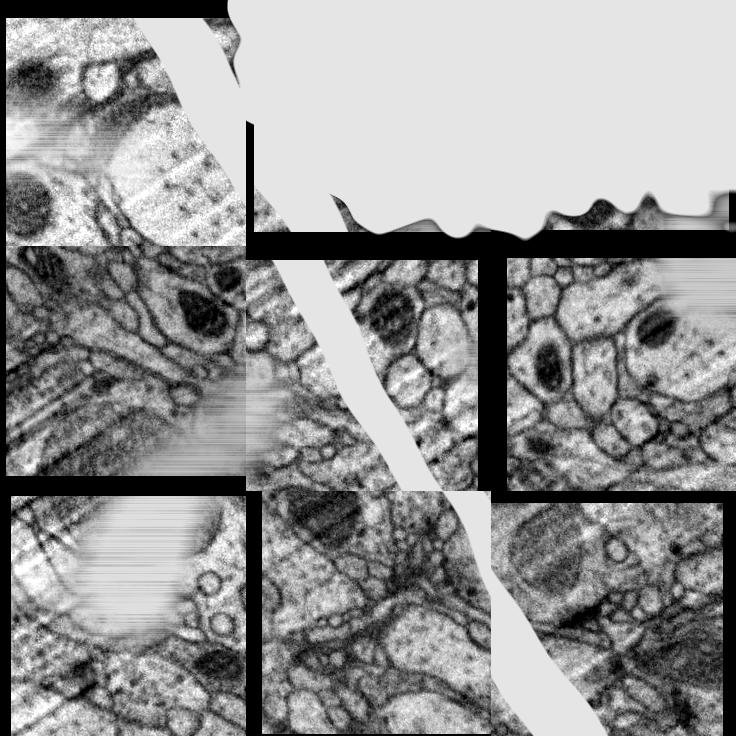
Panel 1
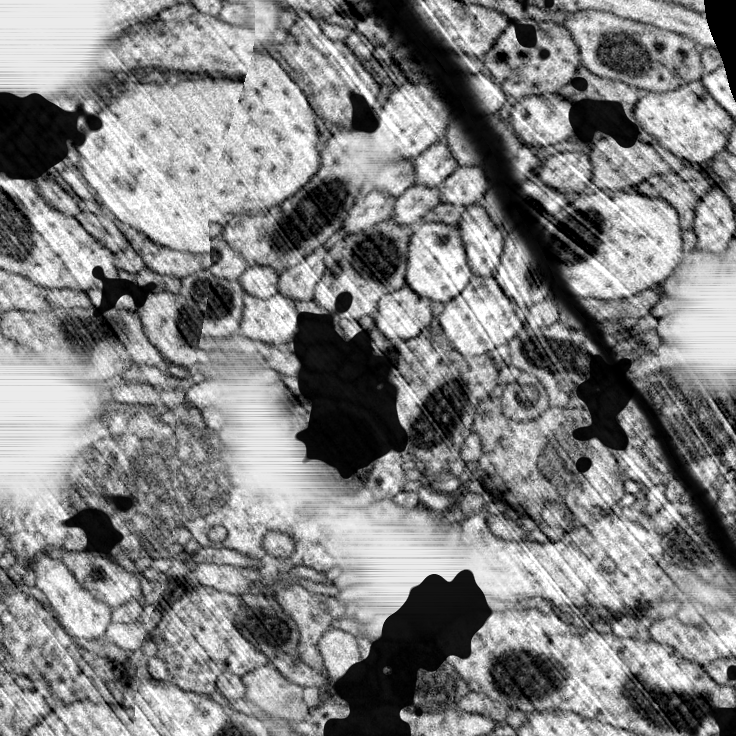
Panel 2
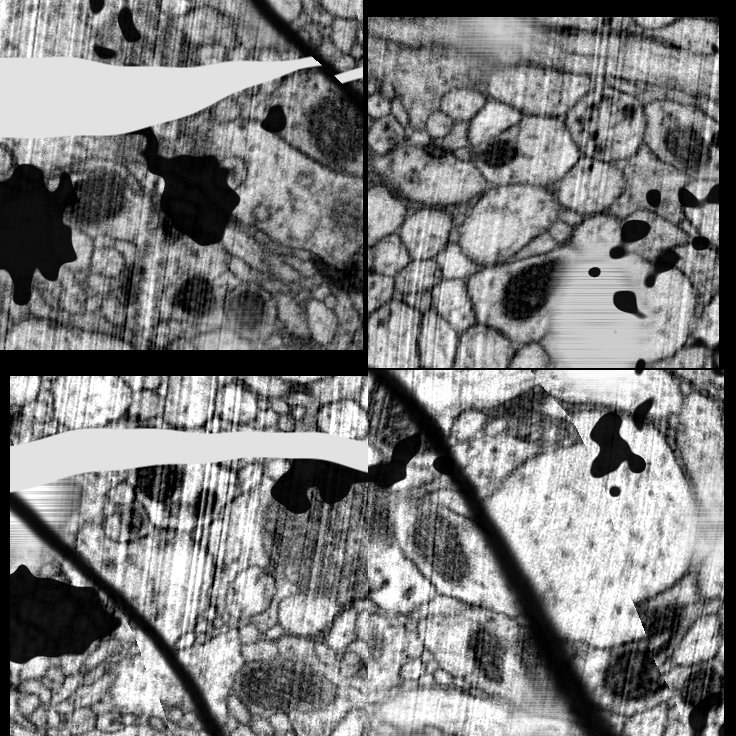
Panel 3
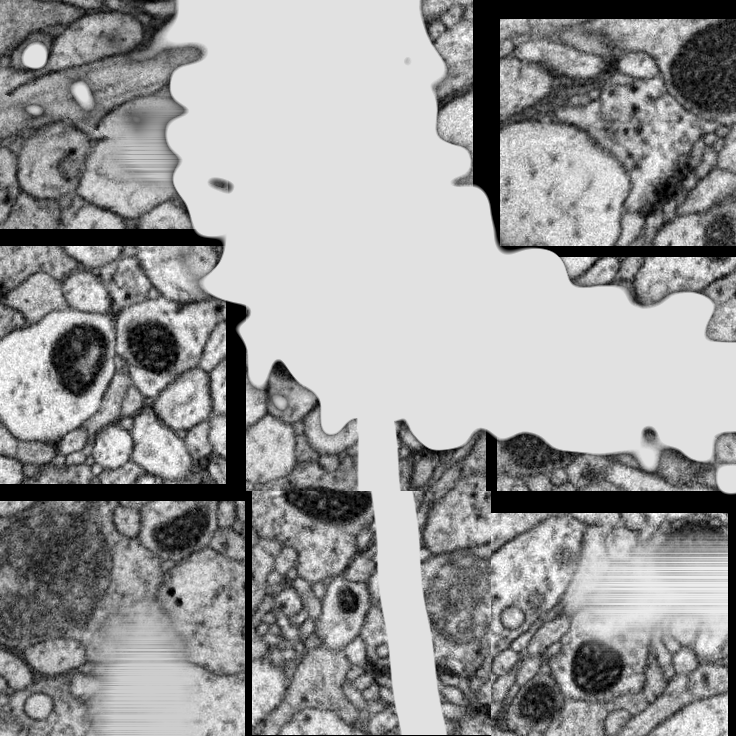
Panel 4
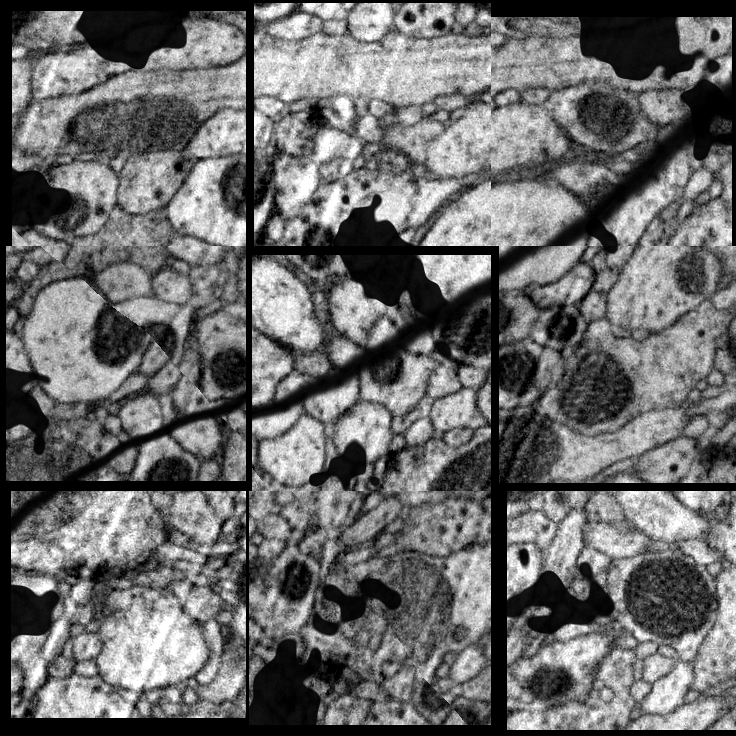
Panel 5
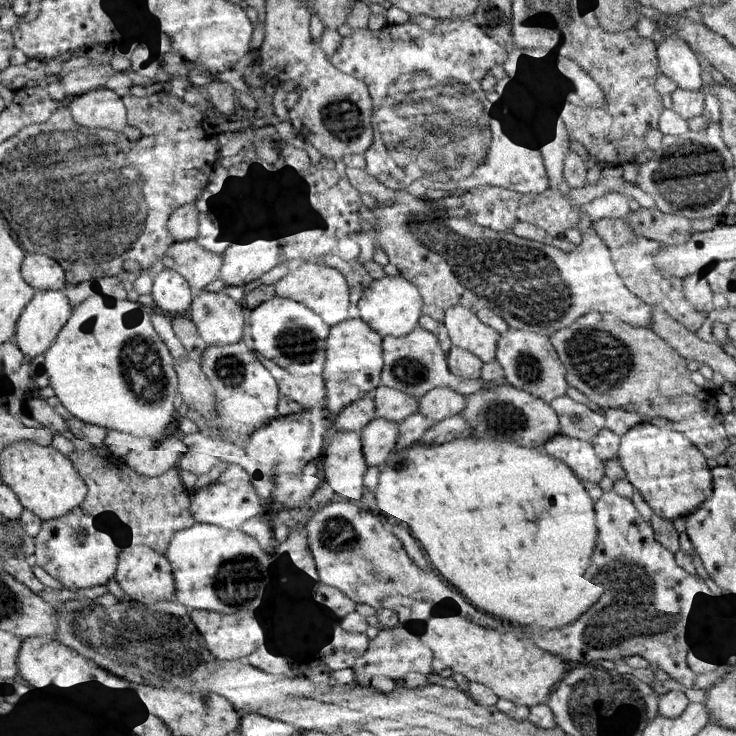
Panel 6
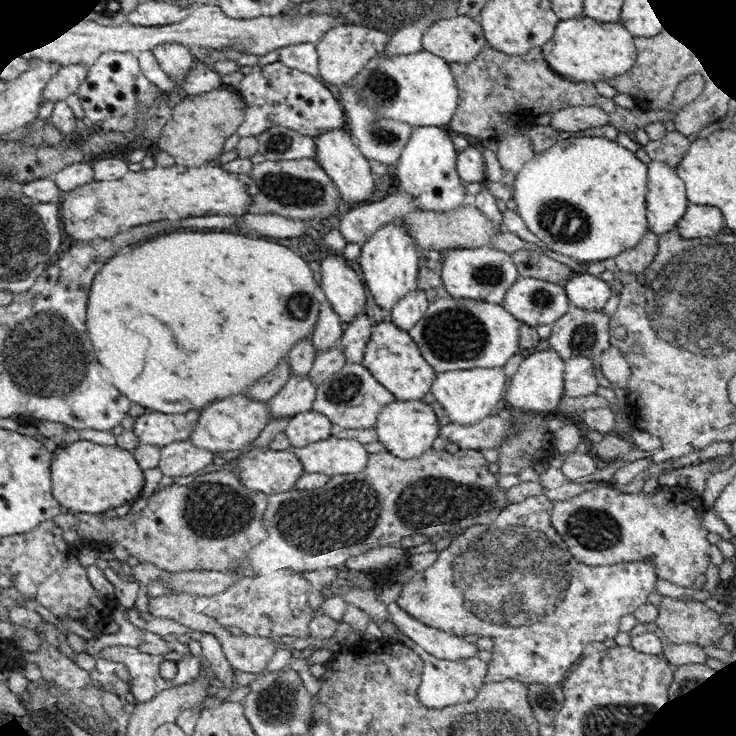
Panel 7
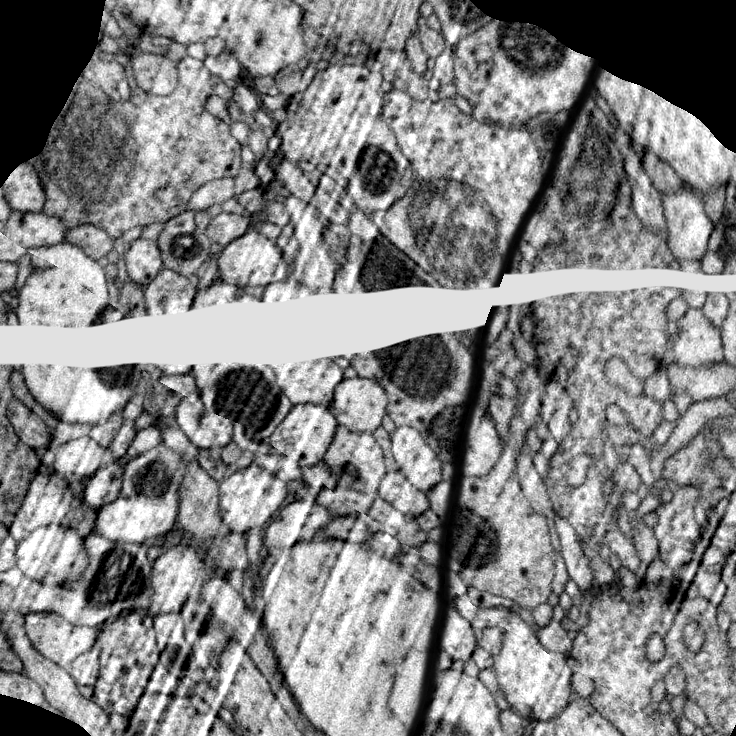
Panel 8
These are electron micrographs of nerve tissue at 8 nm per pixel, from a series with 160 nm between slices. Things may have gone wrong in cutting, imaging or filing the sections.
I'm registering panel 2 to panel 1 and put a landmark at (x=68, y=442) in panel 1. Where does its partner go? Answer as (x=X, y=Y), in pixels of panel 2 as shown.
(x=81, y=473)

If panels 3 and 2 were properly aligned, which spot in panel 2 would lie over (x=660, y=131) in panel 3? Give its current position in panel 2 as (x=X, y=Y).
(x=599, y=55)

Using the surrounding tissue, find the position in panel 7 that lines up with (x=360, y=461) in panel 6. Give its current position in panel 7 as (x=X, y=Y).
(x=328, y=280)

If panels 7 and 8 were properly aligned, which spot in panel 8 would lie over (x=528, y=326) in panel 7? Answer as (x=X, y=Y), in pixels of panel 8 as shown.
(x=196, y=298)

